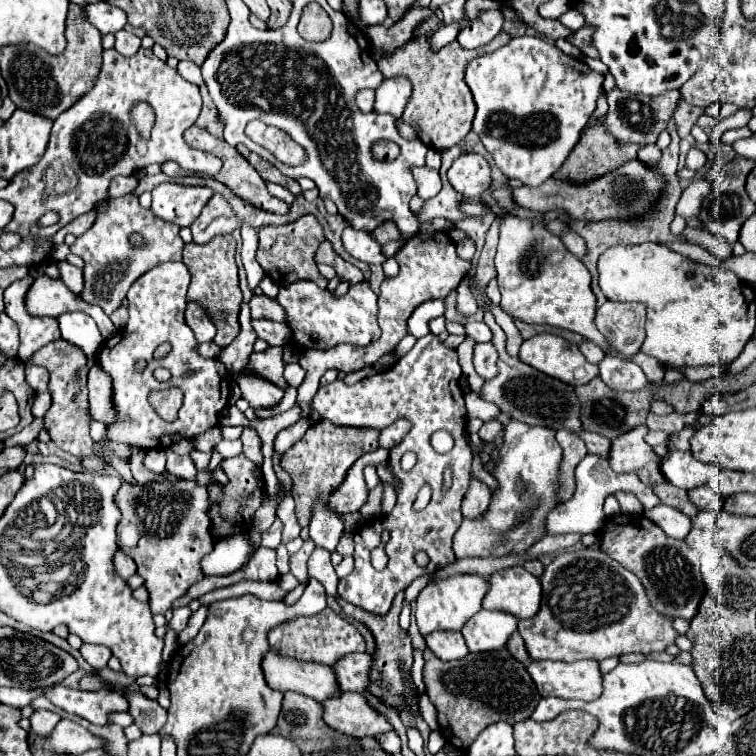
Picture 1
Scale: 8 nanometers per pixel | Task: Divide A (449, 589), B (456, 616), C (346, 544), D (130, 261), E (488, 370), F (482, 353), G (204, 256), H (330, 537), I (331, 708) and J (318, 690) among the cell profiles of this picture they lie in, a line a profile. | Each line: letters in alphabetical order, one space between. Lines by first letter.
A B
C
D
E F
G
H
I
J

